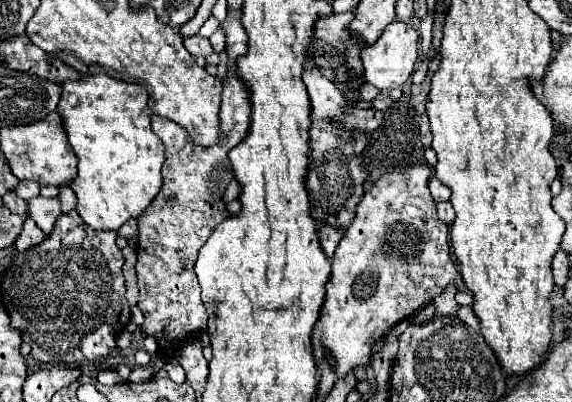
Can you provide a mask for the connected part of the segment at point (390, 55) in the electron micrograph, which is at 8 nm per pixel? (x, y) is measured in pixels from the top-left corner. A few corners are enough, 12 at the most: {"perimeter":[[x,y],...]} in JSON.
{"perimeter":[[393,21],[361,59],[379,89],[401,87],[419,57],[419,33]]}

